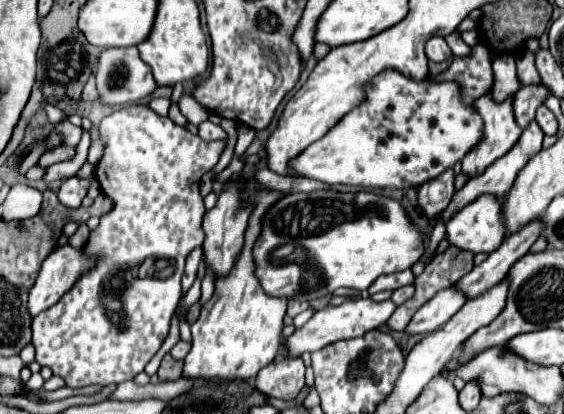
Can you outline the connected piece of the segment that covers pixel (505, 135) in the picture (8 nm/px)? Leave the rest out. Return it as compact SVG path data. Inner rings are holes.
M488 90L486 94L482 94L478 100L474 100L474 108L476 112L482 116L482 138L480 142L462 158L462 172L466 172L468 176L478 176L482 174L494 160L498 160L500 156L504 156L520 138L522 134L522 128L516 124L516 118L514 118L514 112L512 112L512 104L514 104L514 98L506 98L502 102L496 102L492 98L492 90Z

